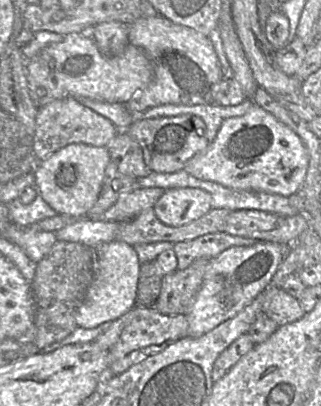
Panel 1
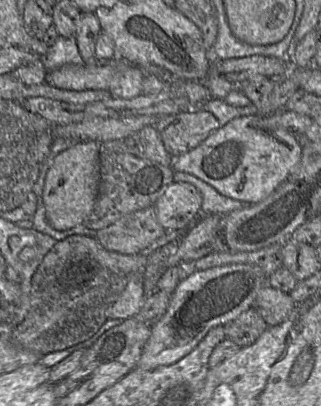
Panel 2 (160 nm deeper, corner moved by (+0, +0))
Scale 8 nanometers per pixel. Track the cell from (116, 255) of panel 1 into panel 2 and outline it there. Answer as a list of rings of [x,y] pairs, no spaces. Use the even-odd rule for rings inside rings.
[[[132,275],[120,297],[106,310],[107,319],[126,320],[139,314],[145,301],[143,275]]]

